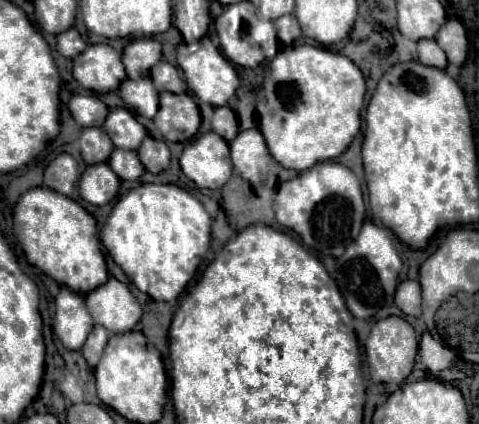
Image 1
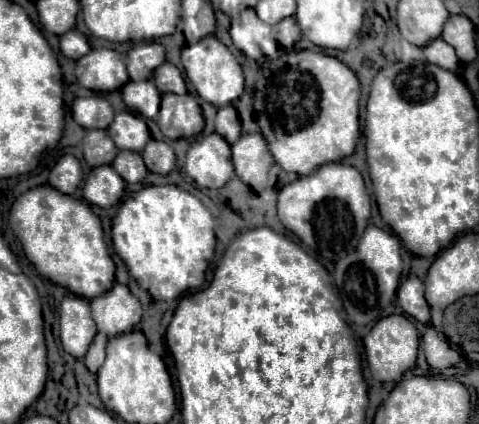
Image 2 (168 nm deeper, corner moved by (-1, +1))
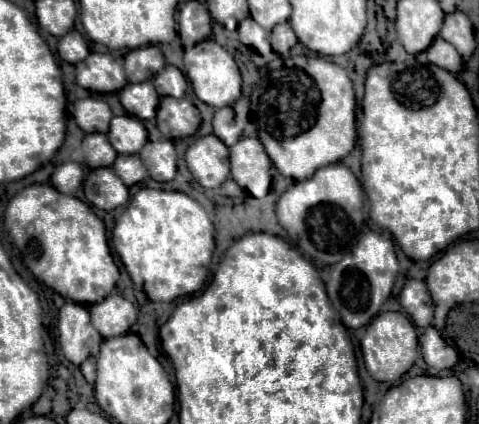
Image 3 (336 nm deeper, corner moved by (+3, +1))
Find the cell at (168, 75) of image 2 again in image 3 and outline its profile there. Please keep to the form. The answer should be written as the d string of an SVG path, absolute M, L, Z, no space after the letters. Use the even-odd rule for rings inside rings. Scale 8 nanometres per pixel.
M165 66L163 72L159 72L153 78L153 86L157 88L159 96L173 96L173 98L183 98L187 90L187 80L181 74L179 68L175 66Z

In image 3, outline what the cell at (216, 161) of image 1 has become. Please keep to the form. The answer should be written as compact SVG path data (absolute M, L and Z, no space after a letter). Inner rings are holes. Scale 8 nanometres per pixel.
M213 134L191 144L185 162L203 188L219 188L229 178L229 148Z

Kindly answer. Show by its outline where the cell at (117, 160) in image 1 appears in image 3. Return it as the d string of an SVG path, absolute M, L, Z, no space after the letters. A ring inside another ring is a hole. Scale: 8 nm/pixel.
M137 154L135 156L117 156L117 160L113 164L113 170L117 172L117 176L121 176L121 180L127 186L133 186L147 176L147 170L141 164L141 158Z

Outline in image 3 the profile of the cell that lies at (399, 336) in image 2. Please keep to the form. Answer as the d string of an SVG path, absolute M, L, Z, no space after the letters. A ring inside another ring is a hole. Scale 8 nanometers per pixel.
M383 312L369 326L361 340L361 350L365 358L367 372L379 382L399 380L415 362L419 352L418 337L411 320L401 312Z

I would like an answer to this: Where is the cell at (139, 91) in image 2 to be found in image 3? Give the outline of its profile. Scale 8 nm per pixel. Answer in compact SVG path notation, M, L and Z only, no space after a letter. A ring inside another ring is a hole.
M151 82L127 84L119 92L119 100L121 100L121 106L131 116L137 116L139 120L151 120L151 118L155 118L155 112L157 112L159 94Z

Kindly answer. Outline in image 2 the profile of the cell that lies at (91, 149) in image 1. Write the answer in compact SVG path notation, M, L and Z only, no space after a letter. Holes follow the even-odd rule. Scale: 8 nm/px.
M89 130L83 138L83 156L89 166L111 164L117 148L105 130Z

